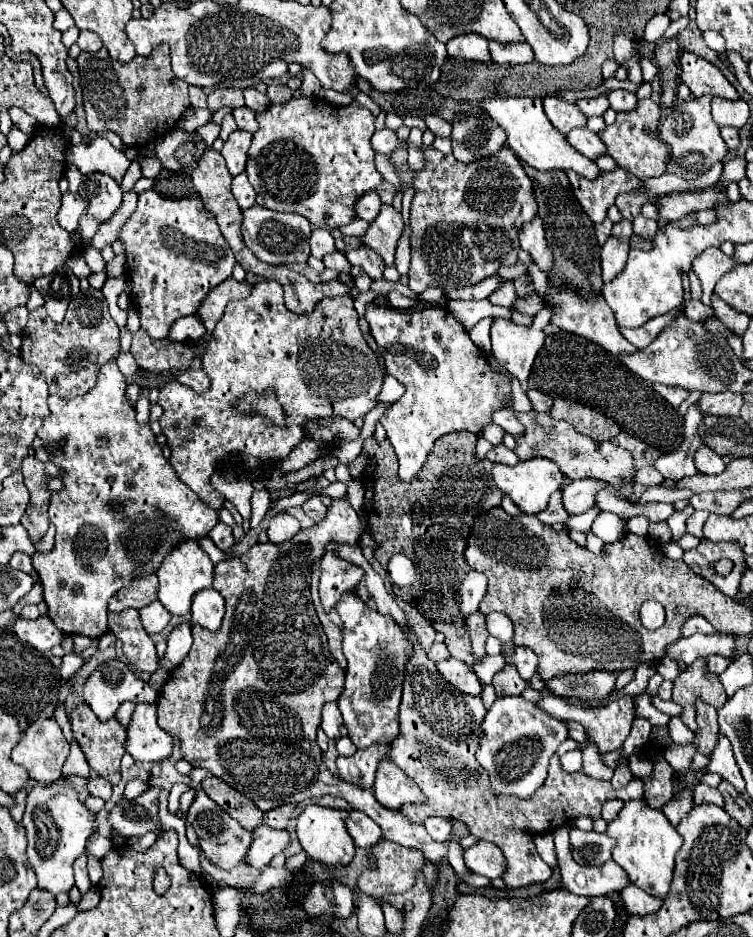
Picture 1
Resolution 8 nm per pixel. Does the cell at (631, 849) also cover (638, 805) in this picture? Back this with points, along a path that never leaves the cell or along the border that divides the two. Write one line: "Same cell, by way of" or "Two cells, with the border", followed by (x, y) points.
Same cell, by way of (627, 850), (623, 835)

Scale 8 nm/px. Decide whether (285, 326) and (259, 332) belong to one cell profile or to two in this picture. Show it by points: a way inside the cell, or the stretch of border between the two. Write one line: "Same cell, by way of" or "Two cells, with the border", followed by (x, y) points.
Same cell, by way of (272, 329)

